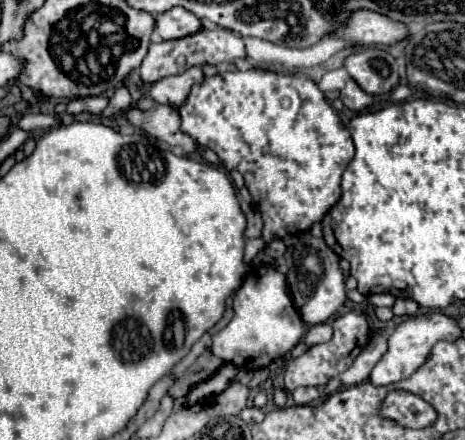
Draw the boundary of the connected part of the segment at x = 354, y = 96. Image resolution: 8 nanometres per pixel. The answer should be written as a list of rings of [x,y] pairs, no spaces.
[[[349,79],[345,89],[341,91],[341,101],[353,113],[361,113],[361,111],[365,111],[367,107],[373,105],[373,97],[367,95],[353,79]]]

